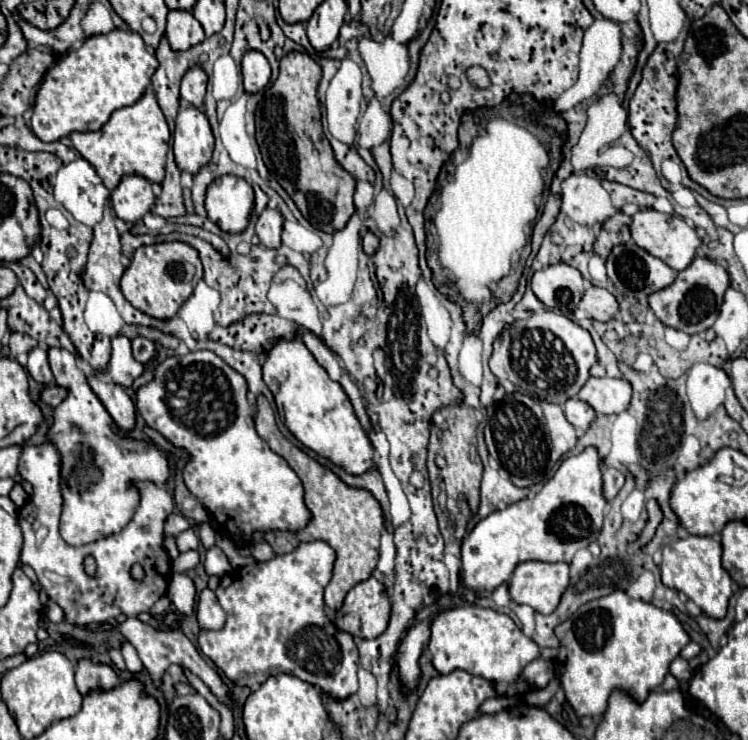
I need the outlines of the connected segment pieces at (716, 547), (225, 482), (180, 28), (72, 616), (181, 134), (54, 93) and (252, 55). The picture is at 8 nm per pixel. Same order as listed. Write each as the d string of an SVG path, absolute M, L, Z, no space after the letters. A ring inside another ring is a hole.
M688 535L686 539L678 539L666 547L662 547L662 583L666 587L682 591L688 599L692 599L706 615L722 619L726 615L728 599L732 597L732 577L722 567L722 545L712 537Z
M192 351L188 355L166 357L154 373L154 379L136 391L136 409L146 425L160 431L170 443L186 449L192 459L184 467L184 483L190 493L210 511L216 531L228 533L234 543L250 545L254 533L262 529L300 531L310 511L304 505L304 489L296 471L276 455L254 429L254 411L246 401L246 379L226 365L212 351Z
M172 9L168 11L166 39L170 41L170 47L174 47L174 51L184 51L206 39L206 35L202 25L194 19L190 11Z
M48 441L38 447L24 447L18 463L18 473L34 487L32 497L18 513L18 525L24 533L20 561L28 563L36 571L36 577L46 589L48 597L64 609L68 623L86 625L92 621L102 623L116 619L118 615L136 617L138 613L148 611L162 595L166 595L170 583L170 559L162 547L162 527L174 509L174 499L164 487L156 487L154 483L138 483L136 487L140 489L140 505L134 519L122 531L98 539L90 545L70 547L58 533L62 495L60 463L54 447ZM84 555L94 555L96 559L98 569L94 579L84 573ZM136 563L140 563L144 569L142 579L134 579L130 575L130 569Z
M184 105L176 117L174 155L182 171L198 173L214 151L214 133L206 113L194 105Z
M114 29L106 35L92 35L88 37L80 49L66 53L58 65L50 67L46 75L42 77L36 99L32 105L32 121L30 127L34 135L42 141L58 141L64 135L70 135L72 131L98 131L116 109L134 105L150 85L150 77L156 71L158 61L154 53L148 51L146 43L138 33Z
M248 51L242 59L242 77L244 89L248 93L256 93L264 89L270 81L270 63L260 51Z

